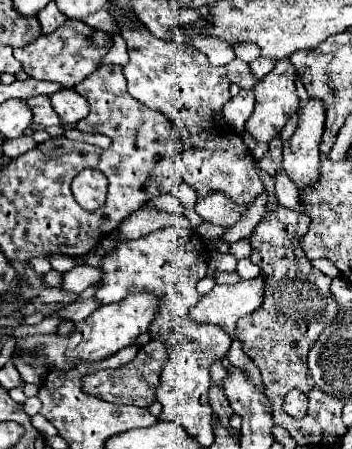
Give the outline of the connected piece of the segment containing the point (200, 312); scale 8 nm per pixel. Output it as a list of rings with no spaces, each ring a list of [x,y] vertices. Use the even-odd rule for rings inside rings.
[[[262,276],[240,280],[234,286],[216,284],[206,296],[202,296],[200,304],[190,310],[190,318],[196,322],[210,322],[214,326],[220,326],[234,340],[236,322],[262,306],[262,290]]]

